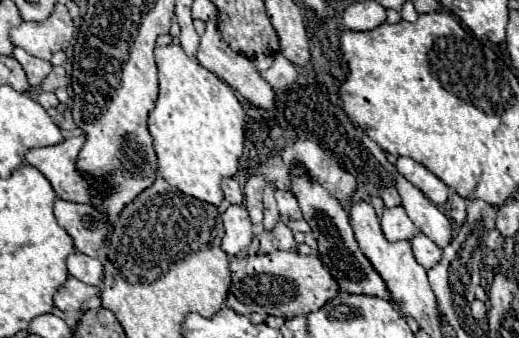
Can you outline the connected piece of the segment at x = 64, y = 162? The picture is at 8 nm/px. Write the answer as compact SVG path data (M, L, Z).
M78 135L78 137L66 139L64 143L58 143L52 147L30 149L26 153L26 163L36 167L52 183L56 195L60 199L74 201L74 203L92 203L94 199L104 199L108 195L106 187L102 185L102 179L94 179L76 167L76 159L78 159L78 153L80 153L80 147L84 145L84 141L86 141L86 135Z

